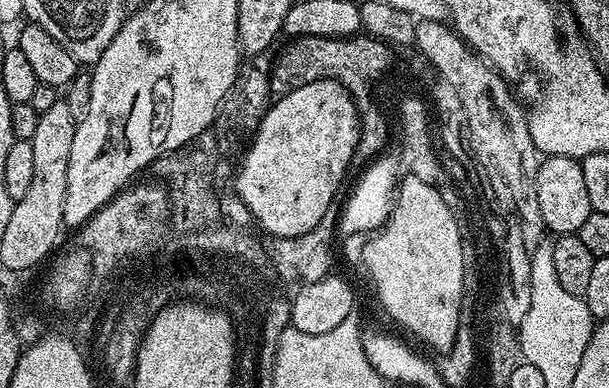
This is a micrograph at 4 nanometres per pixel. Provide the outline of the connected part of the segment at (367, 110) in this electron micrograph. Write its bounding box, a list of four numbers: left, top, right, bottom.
[266,36,388,126]

